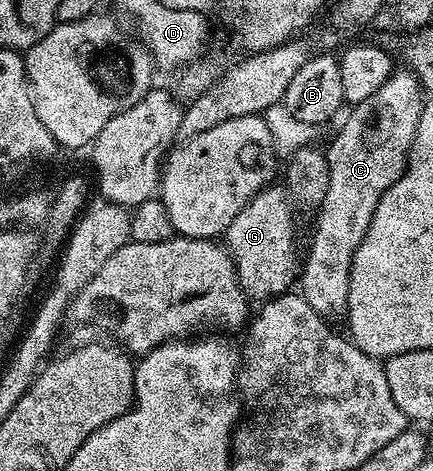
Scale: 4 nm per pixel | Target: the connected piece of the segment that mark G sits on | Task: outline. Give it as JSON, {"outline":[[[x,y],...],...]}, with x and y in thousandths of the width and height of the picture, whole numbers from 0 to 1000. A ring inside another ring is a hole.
{"outline":[[[633,397],[598,403],[573,437],[536,463],[517,495],[517,516],[550,575],[550,605],[580,639],[612,641],[651,622],[667,622],[693,586],[688,510],[679,503],[684,442],[658,397]]]}

